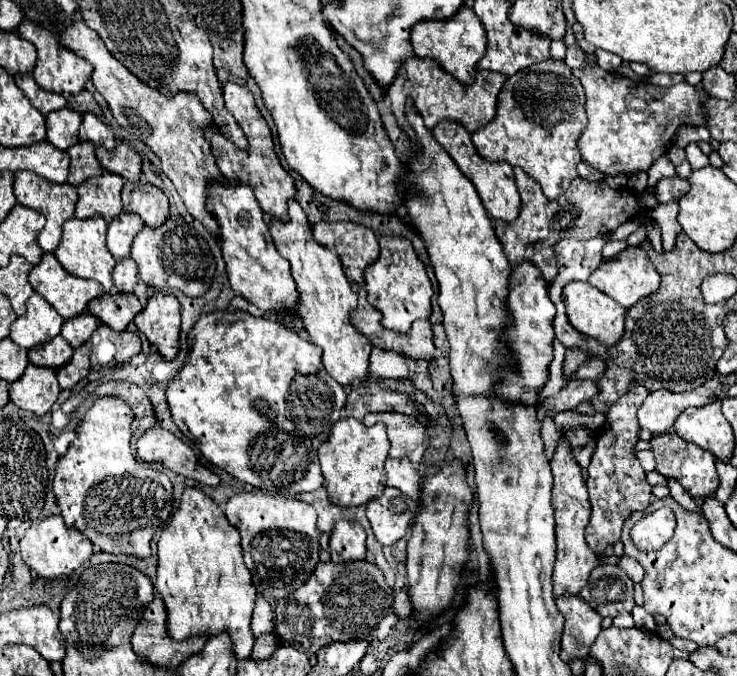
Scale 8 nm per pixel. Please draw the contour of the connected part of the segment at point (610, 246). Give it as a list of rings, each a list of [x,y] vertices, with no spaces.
[[[607,241],[603,247],[603,259],[611,259],[611,257],[619,255],[625,247],[627,247],[625,241]]]

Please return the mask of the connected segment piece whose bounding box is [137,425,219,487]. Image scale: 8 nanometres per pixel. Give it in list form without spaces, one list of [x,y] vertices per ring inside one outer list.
[[[155,425],[137,439],[137,455],[143,461],[163,465],[169,471],[181,473],[205,485],[219,485],[219,477],[199,463],[193,449],[175,437],[171,431]]]

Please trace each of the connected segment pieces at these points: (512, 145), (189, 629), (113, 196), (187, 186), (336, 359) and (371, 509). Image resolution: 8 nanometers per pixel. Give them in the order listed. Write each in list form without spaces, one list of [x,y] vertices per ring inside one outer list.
[[[547,59],[543,63],[535,63],[511,77],[507,77],[503,89],[499,91],[497,101],[497,115],[491,123],[477,129],[473,133],[473,143],[477,147],[477,153],[487,161],[507,161],[513,167],[521,167],[527,175],[531,175],[543,189],[543,193],[549,199],[557,199],[575,179],[577,165],[583,161],[577,149],[577,137],[587,127],[587,115],[585,115],[585,93],[581,83],[573,77],[571,69],[565,65],[565,61]]]
[[[185,487],[179,509],[169,519],[169,523],[163,527],[163,533],[157,541],[157,577],[155,577],[155,589],[161,593],[165,607],[167,607],[167,629],[169,635],[177,641],[183,641],[193,635],[215,635],[219,631],[229,631],[231,639],[235,643],[235,655],[239,659],[251,657],[255,637],[251,635],[251,613],[257,599],[257,589],[253,585],[251,573],[247,565],[243,563],[241,553],[241,537],[231,523],[227,523],[227,517],[223,515],[223,509],[205,495],[199,487]]]
[[[103,171],[99,177],[91,177],[77,187],[79,201],[75,209],[77,219],[87,219],[95,215],[103,215],[105,219],[113,219],[123,211],[121,203],[123,179],[119,175],[111,175]]]
[[[73,21],[69,27],[63,27],[61,43],[93,65],[93,85],[109,103],[117,123],[151,147],[151,151],[161,159],[161,169],[173,181],[187,211],[199,219],[213,237],[219,239],[219,223],[215,223],[215,217],[207,211],[207,191],[211,185],[221,181],[211,145],[205,139],[205,129],[215,125],[211,113],[205,111],[201,101],[191,93],[177,93],[167,99],[157,89],[147,87],[107,51],[99,35],[83,21]]]
[[[295,199],[289,201],[289,221],[271,219],[269,231],[273,235],[279,255],[291,263],[291,273],[299,291],[297,311],[303,317],[303,327],[309,335],[309,341],[323,349],[325,371],[345,387],[351,385],[355,379],[363,381],[367,377],[371,343],[351,323],[351,311],[355,311],[357,307],[357,293],[351,289],[349,281],[343,275],[339,255],[315,243],[307,215]]]
[[[385,487],[381,497],[367,503],[367,519],[383,547],[393,545],[405,535],[415,511],[417,501],[409,499],[395,487]]]

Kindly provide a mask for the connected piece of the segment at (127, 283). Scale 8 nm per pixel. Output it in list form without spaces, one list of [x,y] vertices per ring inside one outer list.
[[[131,257],[119,259],[113,269],[113,283],[121,293],[133,293],[133,287],[139,283],[139,273]]]

